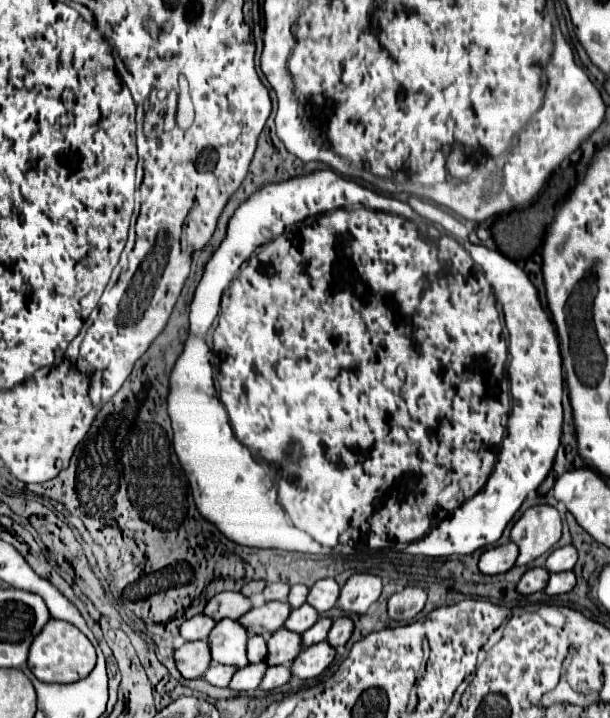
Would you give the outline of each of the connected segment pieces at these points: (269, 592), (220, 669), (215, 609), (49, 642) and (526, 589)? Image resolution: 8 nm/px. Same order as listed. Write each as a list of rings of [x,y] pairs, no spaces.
[[[276,582],[276,584],[266,584],[266,588],[264,588],[264,600],[286,600],[286,596],[288,596],[288,590],[290,590],[290,586],[288,584],[282,584],[282,582]]]
[[[212,664],[206,674],[204,674],[204,680],[212,686],[218,686],[218,688],[226,688],[228,686],[228,680],[232,678],[234,674],[234,668],[224,668],[222,664]]]
[[[220,592],[208,600],[202,614],[212,620],[222,620],[222,618],[238,620],[238,616],[248,612],[250,606],[252,606],[250,600],[240,592]]]
[[[48,620],[48,626],[44,626],[40,636],[32,642],[26,664],[40,682],[78,682],[92,672],[96,652],[90,640],[76,626],[60,620]]]
[[[530,568],[530,570],[520,578],[520,582],[516,584],[516,592],[522,594],[522,596],[540,592],[540,590],[546,588],[548,578],[550,578],[550,576],[548,576],[546,568]]]

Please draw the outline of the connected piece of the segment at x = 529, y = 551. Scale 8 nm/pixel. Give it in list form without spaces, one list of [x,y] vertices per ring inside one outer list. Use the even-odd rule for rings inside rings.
[[[552,506],[528,508],[512,526],[510,542],[518,546],[516,566],[526,566],[548,552],[562,536],[562,520]]]

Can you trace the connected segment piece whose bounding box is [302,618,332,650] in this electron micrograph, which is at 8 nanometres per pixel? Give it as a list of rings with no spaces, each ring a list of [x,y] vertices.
[[[320,618],[312,628],[308,628],[304,634],[302,634],[302,648],[310,648],[314,644],[320,644],[326,640],[326,634],[328,634],[328,628],[330,628],[332,620],[328,618]]]

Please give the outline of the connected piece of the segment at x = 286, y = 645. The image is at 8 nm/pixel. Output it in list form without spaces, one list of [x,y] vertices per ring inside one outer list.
[[[286,628],[276,630],[268,638],[268,656],[266,664],[268,666],[288,666],[298,654],[300,654],[300,636],[294,632],[288,632]]]

